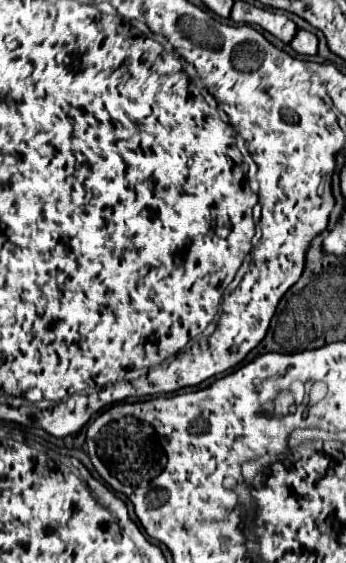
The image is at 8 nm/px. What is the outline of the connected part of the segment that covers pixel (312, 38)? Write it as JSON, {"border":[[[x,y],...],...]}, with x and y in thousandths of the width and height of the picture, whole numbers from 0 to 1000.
{"border":[[[867,52],[867,55],[855,59],[855,66],[844,69],[838,83],[844,83],[861,98],[913,98],[913,91],[919,91],[919,69],[913,69],[913,62]]]}

